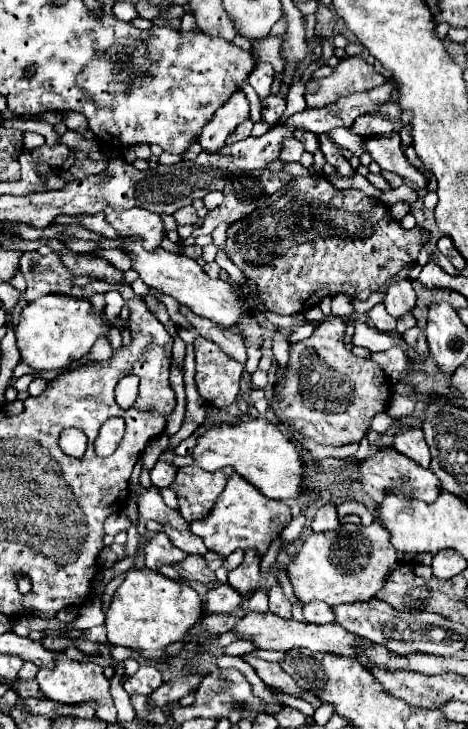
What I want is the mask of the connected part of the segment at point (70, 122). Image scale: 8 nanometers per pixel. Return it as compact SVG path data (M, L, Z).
M64 112L64 124L70 128L70 130L76 130L80 132L84 138L94 138L90 126L88 126L88 120L84 114L80 112Z

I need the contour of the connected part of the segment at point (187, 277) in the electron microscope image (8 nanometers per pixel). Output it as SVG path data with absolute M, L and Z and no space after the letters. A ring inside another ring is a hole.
M134 236L122 238L122 242L124 242L122 252L130 256L132 270L136 270L140 274L144 284L162 290L164 294L176 298L180 304L188 306L194 314L208 318L224 328L230 328L232 324L240 324L240 332L244 334L247 345L247 361L244 364L244 369L250 374L258 369L258 363L262 357L261 351L258 350L262 344L262 326L256 322L256 318L252 314L244 314L242 300L238 298L238 294L232 290L232 286L228 282L210 278L202 270L202 266L192 258L180 256L180 254L174 254L174 252L168 252L162 248L156 248L156 252L148 252L144 248L144 244L140 244L140 240L136 240ZM250 320L254 320L254 324L246 324Z

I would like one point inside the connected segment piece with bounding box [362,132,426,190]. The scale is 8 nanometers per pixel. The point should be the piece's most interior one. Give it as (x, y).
(385, 150)

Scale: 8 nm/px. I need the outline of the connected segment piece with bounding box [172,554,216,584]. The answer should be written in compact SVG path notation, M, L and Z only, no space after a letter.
M188 554L184 560L180 560L180 564L172 564L172 568L186 580L198 580L198 582L206 582L206 584L216 582L214 572L206 568L204 558L198 554Z

